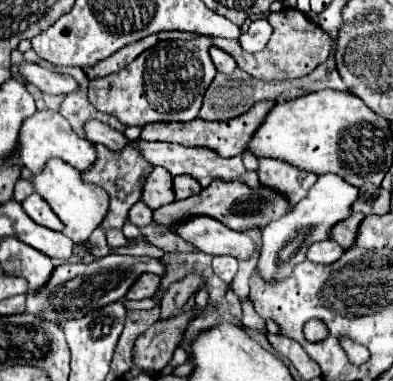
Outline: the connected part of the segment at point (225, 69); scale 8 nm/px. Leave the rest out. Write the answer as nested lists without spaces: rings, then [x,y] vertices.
[[[211,47],[211,59],[213,59],[217,71],[221,71],[221,73],[231,73],[231,71],[237,69],[235,59],[229,53],[221,51],[219,47]]]

